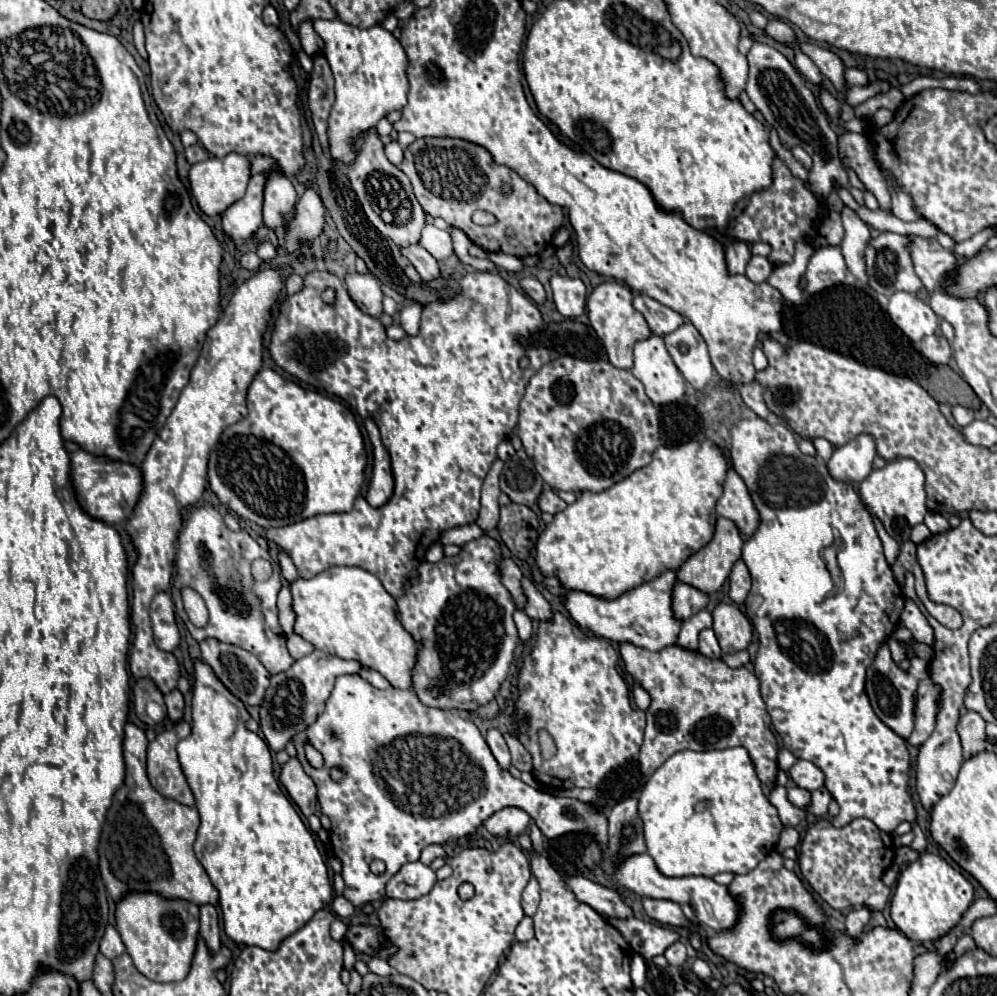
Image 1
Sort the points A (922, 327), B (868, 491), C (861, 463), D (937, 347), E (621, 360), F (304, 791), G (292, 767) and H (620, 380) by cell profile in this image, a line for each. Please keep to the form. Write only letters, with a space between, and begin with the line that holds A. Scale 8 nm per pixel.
A
B
C
D
E
F G
H

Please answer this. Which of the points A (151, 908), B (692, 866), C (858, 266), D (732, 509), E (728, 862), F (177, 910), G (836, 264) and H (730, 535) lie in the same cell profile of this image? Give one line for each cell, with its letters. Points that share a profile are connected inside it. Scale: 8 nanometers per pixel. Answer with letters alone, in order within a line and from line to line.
A F
B E
C
D
G
H

